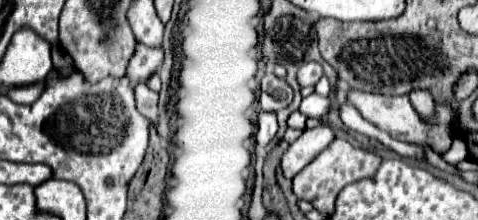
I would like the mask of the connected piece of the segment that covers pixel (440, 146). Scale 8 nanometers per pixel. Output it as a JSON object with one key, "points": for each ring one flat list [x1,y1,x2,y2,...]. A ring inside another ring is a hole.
{"points":[[352,90,350,96,348,96,348,104,356,106,366,120,370,120,380,130,388,132,394,140,412,142,412,144,420,144,420,146,426,144,438,154,444,154,452,146,452,128,444,126,444,124,424,122,418,116,418,112,414,110,414,106,410,104,408,96,382,96,382,94,366,94,366,92]]}

